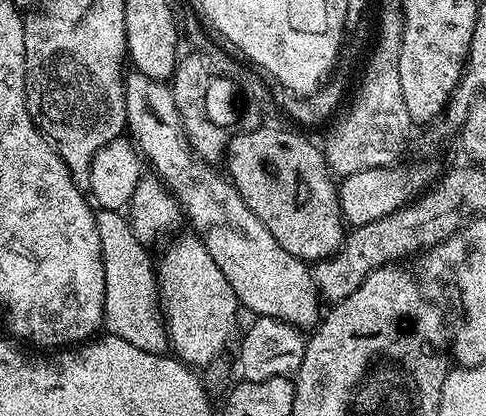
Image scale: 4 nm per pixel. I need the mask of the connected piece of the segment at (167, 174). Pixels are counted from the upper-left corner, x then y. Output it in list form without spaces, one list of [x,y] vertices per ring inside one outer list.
[[[130,70],[124,76],[125,81],[125,125],[127,135],[135,144],[142,160],[151,166],[156,175],[168,187],[169,192],[177,198],[184,218],[190,223],[192,234],[201,240],[211,253],[215,265],[227,277],[231,289],[235,293],[238,304],[254,316],[275,317],[279,321],[287,321],[293,327],[312,329],[317,326],[323,315],[323,303],[319,298],[317,283],[308,262],[297,259],[279,245],[268,232],[266,225],[248,208],[236,188],[216,166],[210,165],[198,157],[189,146],[189,138],[181,126],[181,114],[175,105],[172,86],[168,82],[152,79],[143,73]]]

